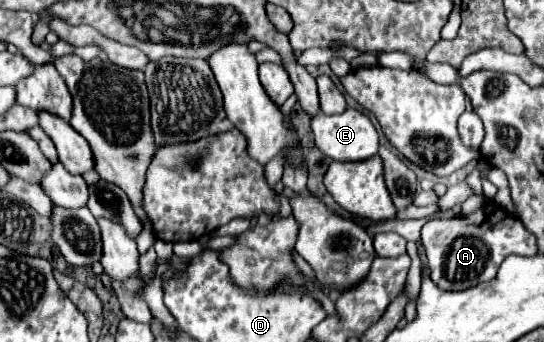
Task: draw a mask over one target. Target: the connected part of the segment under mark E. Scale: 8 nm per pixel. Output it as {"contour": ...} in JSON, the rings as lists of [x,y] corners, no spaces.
{"contour":[[[348,107],[340,115],[318,113],[316,117],[312,117],[312,131],[314,131],[316,147],[334,161],[362,161],[378,153],[378,133],[372,121],[362,111]]]}

